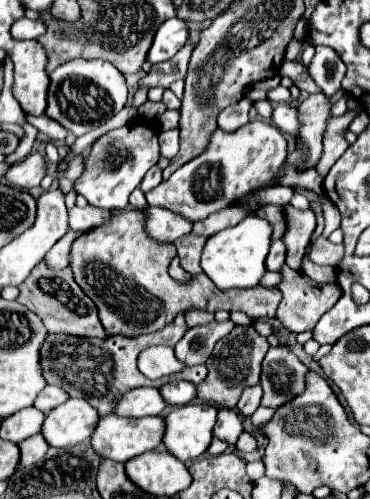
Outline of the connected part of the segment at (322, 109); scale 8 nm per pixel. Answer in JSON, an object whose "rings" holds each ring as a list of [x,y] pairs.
{"rings":[[[309,94],[299,106],[299,142],[307,148],[305,170],[315,168],[323,152],[323,132],[331,118],[331,104],[323,94]]]}

